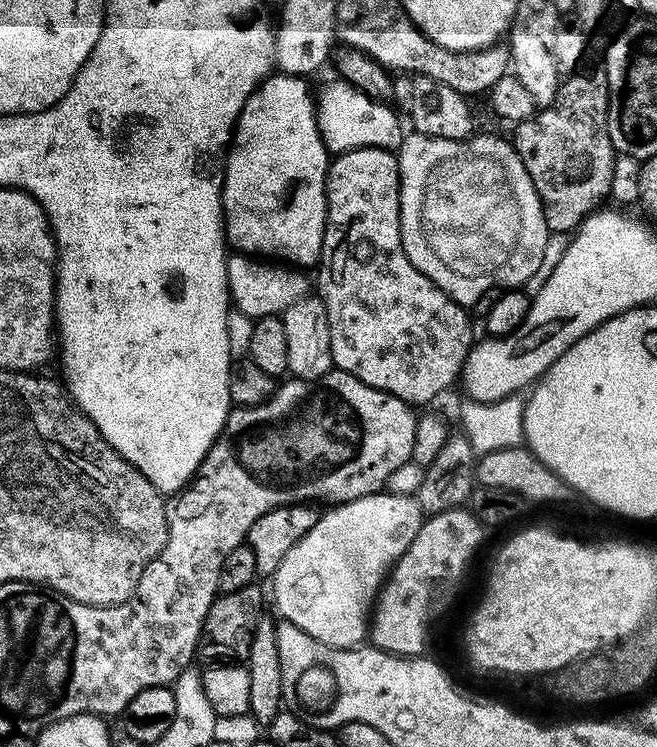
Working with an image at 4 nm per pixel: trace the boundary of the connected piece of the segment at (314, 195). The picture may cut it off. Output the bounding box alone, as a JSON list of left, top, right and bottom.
[224,74,330,266]

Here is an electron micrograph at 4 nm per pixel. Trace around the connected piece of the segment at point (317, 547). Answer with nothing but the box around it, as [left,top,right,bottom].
[271,494,422,648]

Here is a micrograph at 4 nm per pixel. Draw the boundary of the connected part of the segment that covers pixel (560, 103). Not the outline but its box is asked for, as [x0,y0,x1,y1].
[510,66,618,234]

